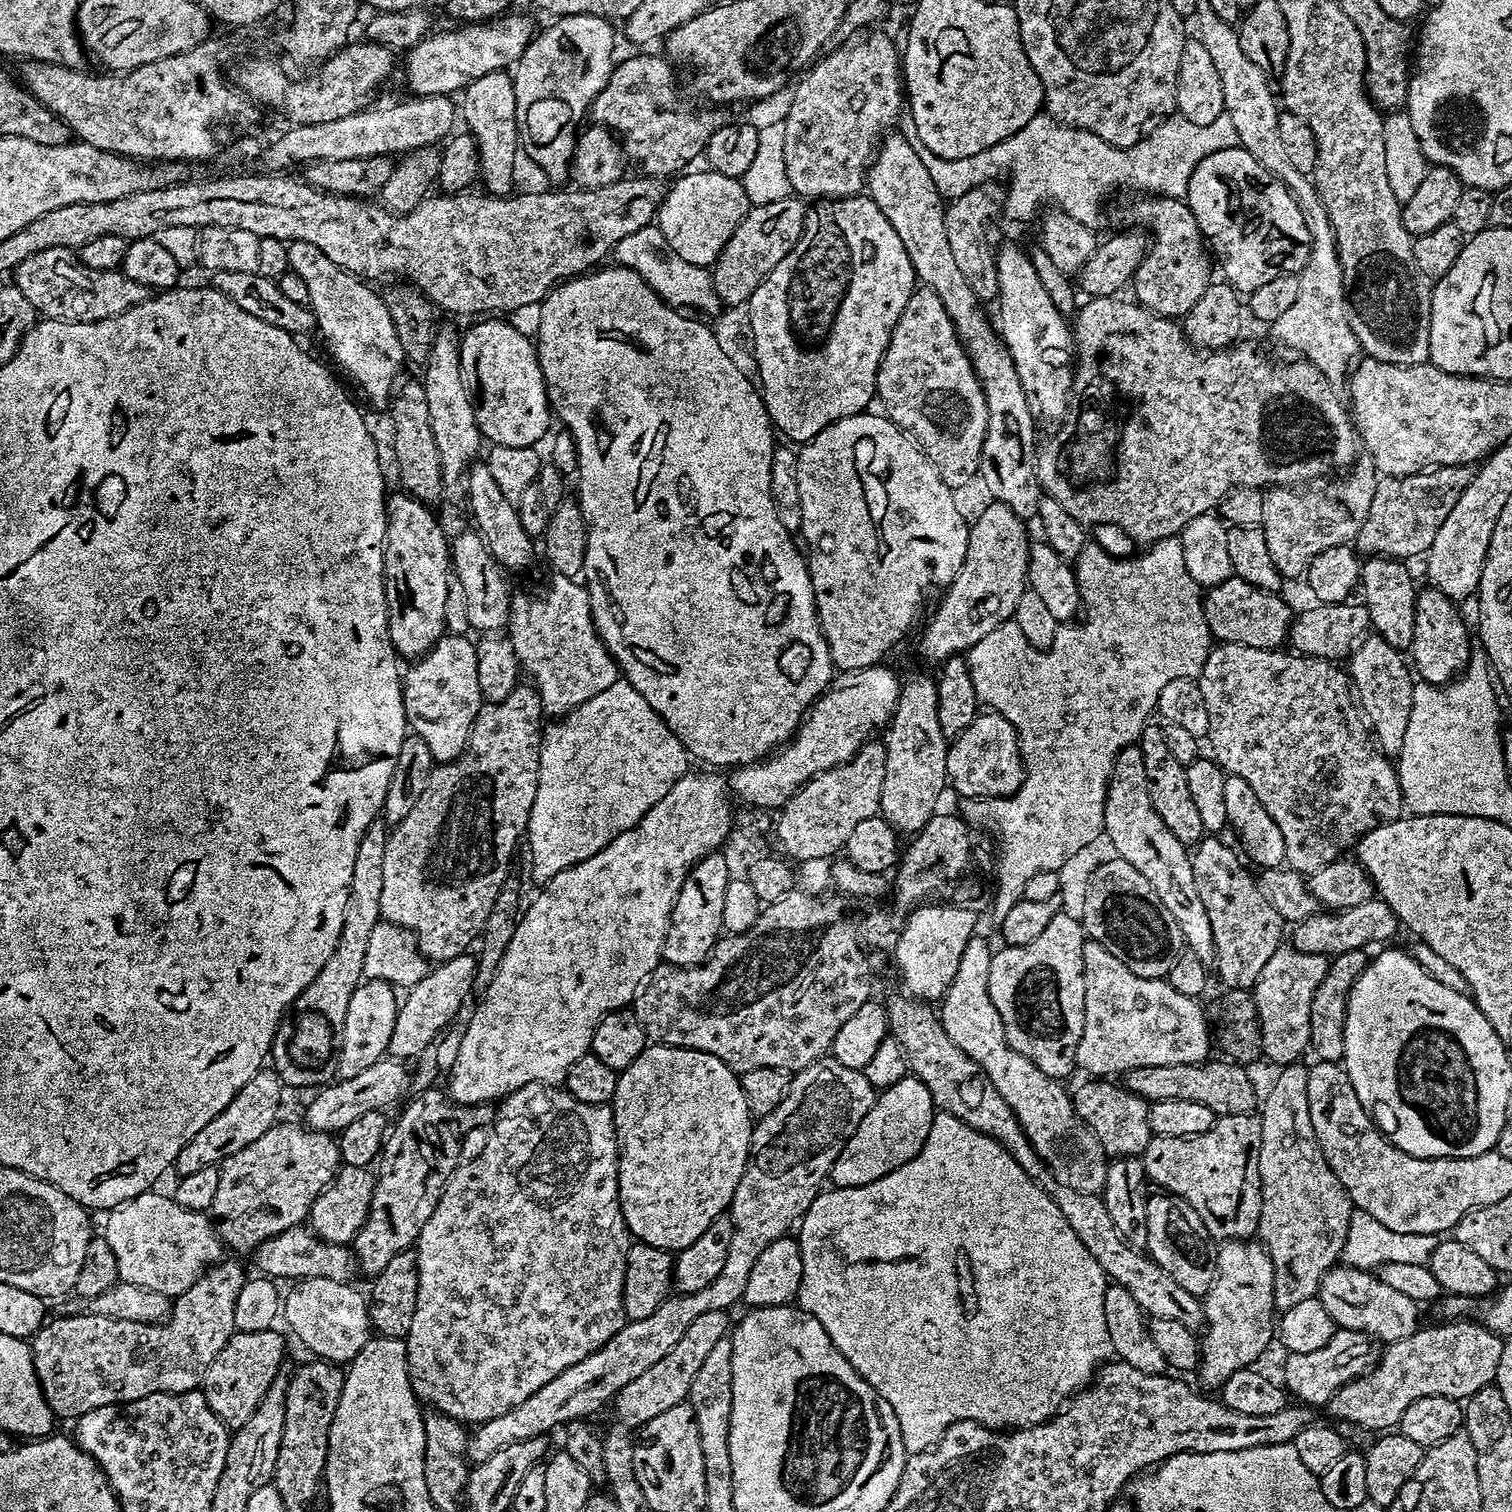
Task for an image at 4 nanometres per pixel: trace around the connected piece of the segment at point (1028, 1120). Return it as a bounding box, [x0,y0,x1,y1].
[938,935,1110,1195]

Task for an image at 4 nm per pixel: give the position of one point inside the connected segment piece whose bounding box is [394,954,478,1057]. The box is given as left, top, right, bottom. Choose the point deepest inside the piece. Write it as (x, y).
(435, 1000)

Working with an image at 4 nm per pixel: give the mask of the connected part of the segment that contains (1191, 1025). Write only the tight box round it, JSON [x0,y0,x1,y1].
[1076,939,1214,1078]

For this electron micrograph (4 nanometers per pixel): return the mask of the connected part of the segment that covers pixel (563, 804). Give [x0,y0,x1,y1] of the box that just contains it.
[528,678,690,882]

